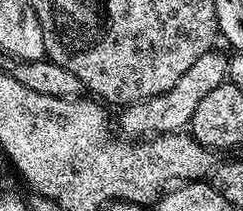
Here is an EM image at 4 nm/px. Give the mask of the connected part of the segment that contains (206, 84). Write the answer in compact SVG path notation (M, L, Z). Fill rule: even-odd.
M211 49L208 53L204 53L204 57L200 57L196 65L186 70L180 76L180 81L176 81L172 89L168 89L168 93L160 93L156 97L141 99L139 103L123 106L118 123L116 119L117 130L131 141L141 141L156 135L172 135L189 128L192 113L196 113L196 105L200 105L200 101L204 101L204 97L208 97L212 89L227 82L226 61L227 56L221 55L218 49Z

